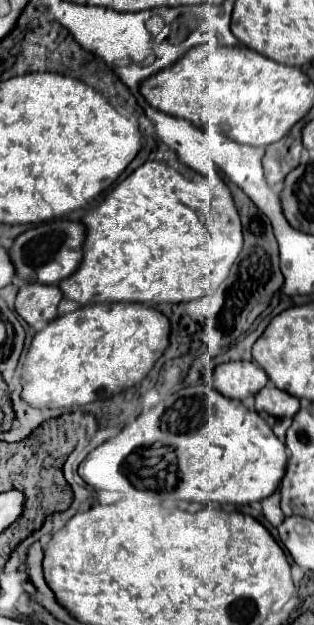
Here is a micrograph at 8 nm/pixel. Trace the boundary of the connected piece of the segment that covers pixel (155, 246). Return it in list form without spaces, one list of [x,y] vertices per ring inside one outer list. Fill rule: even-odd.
[[[145,161],[141,167],[137,167],[127,179],[123,179],[95,209],[91,209],[85,217],[83,223],[87,227],[87,237],[85,237],[85,255],[83,255],[83,263],[79,265],[79,269],[63,279],[59,283],[65,299],[77,301],[81,305],[93,305],[93,303],[113,303],[113,301],[135,301],[135,303],[183,303],[183,301],[193,301],[203,297],[207,291],[217,289],[229,275],[231,265],[235,263],[237,255],[243,249],[243,227],[241,227],[241,219],[233,201],[233,195],[229,191],[229,187],[225,185],[225,181],[221,179],[221,175],[211,177],[211,181],[207,177],[199,177],[197,181],[189,181],[187,177],[183,177],[179,171],[171,169],[169,165],[165,165],[163,161]]]

